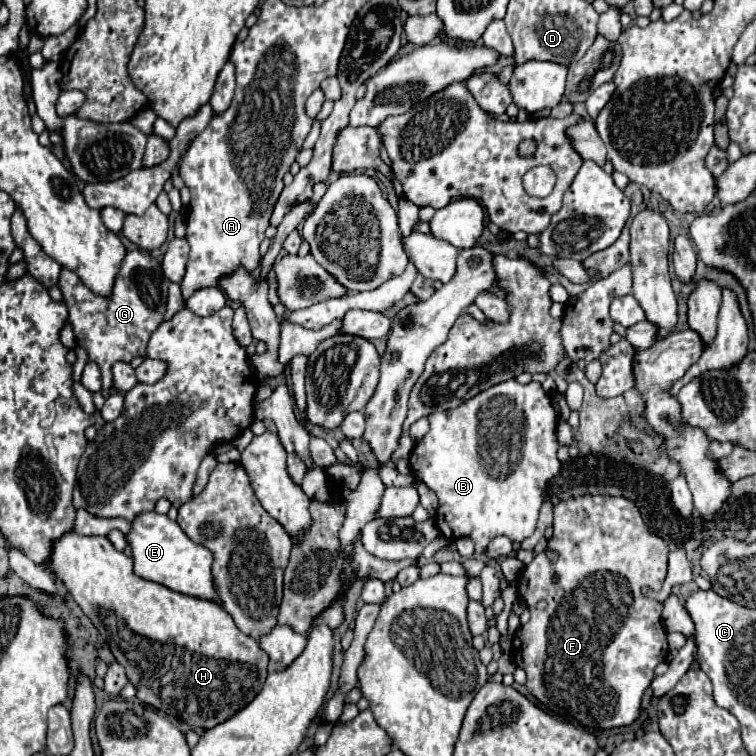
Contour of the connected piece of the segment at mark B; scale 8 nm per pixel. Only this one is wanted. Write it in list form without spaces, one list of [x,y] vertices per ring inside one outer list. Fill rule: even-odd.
[[[510,379],[464,401],[458,409],[432,413],[428,419],[430,431],[412,449],[410,467],[414,479],[438,495],[436,525],[440,533],[446,539],[470,537],[476,545],[476,557],[482,557],[488,541],[496,535],[506,535],[512,541],[530,537],[536,529],[546,483],[560,471],[560,461],[556,459],[556,411],[542,385],[536,381],[522,385]]]

